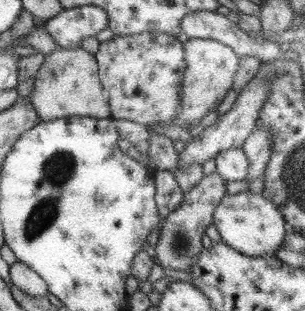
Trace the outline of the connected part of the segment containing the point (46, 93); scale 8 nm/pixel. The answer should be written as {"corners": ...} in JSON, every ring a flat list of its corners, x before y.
{"corners":[[82,47,56,48,46,54,44,63,33,80,34,89,30,94,30,102,40,121,64,119,70,115,98,119,111,117,106,91,100,83,97,59]]}

